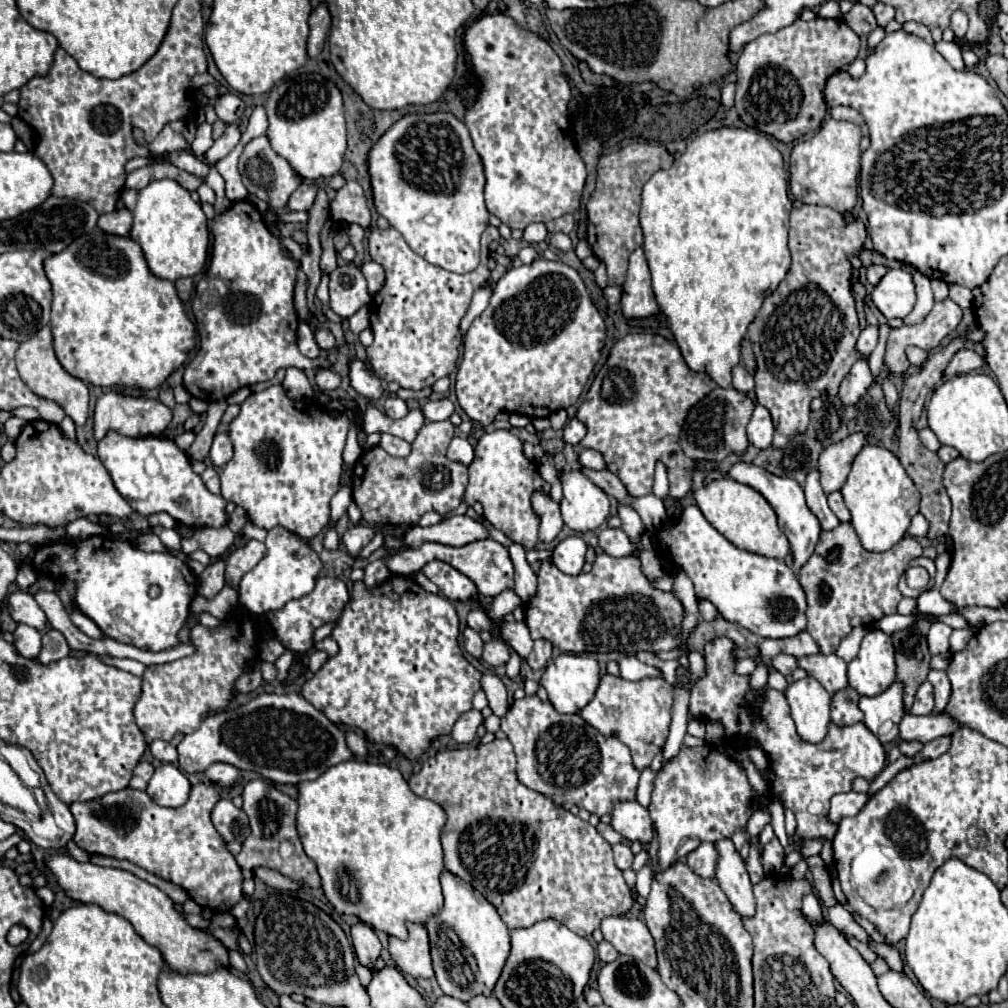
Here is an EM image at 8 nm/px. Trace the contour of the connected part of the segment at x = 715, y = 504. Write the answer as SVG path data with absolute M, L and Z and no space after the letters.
M718 478L694 490L694 500L702 510L702 514L706 516L706 520L736 548L778 560L784 560L790 554L790 544L776 524L776 512L766 502L766 498L754 488L738 484L732 478Z

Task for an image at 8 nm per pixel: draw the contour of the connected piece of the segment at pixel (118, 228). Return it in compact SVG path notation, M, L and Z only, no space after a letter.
M128 208L114 210L110 214L102 214L98 218L98 228L108 232L108 234L118 234L118 236L128 236L132 226L132 212Z

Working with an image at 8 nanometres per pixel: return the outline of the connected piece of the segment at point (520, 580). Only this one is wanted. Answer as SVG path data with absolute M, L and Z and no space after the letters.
M512 544L508 548L510 558L514 562L514 570L516 570L516 584L514 584L514 592L516 596L520 596L522 604L526 604L534 594L536 594L536 574L532 572L528 560L526 560L526 552L520 544Z

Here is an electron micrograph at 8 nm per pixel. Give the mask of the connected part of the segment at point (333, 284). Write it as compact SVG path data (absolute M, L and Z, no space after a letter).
M344 264L330 272L330 308L338 316L350 318L370 300L372 296L368 294L366 278L354 264Z

